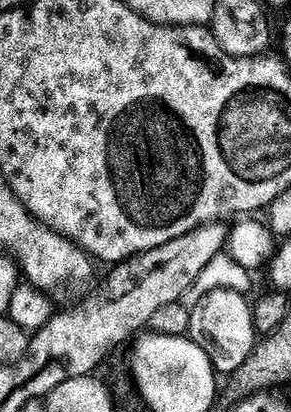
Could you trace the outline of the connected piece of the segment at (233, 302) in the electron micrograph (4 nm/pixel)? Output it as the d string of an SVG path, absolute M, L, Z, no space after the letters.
M214 290L208 295L204 295L198 300L196 306L191 308L189 330L187 337L192 339L194 344L198 344L198 348L202 348L202 352L206 352L206 356L210 360L213 370L220 376L231 376L238 372L242 364L246 364L246 360L250 360L250 356L257 348L258 333L255 326L254 316L252 315L253 303L247 302L247 297L243 293L232 290Z

